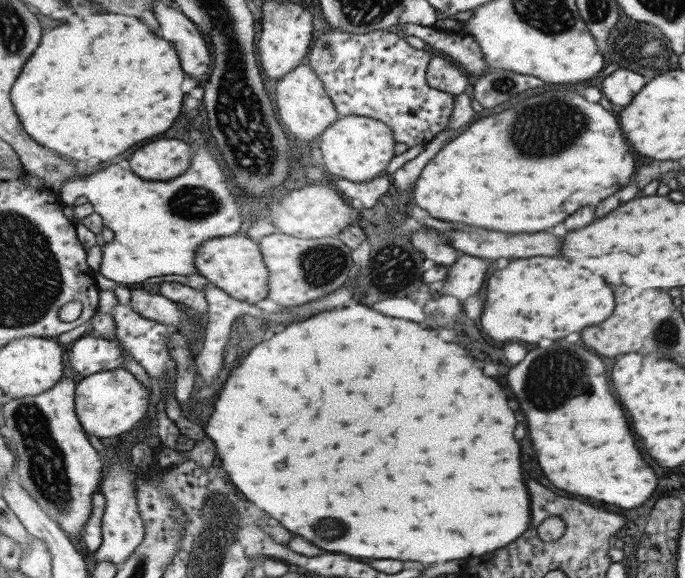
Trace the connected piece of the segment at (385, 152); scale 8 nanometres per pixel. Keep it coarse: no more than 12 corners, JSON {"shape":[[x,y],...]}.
{"shape":[[340,116],[317,142],[325,171],[353,182],[387,175],[392,127]]}

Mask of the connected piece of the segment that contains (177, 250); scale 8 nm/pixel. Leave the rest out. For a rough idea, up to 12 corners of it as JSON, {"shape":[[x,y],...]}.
{"shape":[[199,130],[173,180],[123,166],[63,184],[114,233],[98,272],[127,286],[199,274],[241,202]]}

